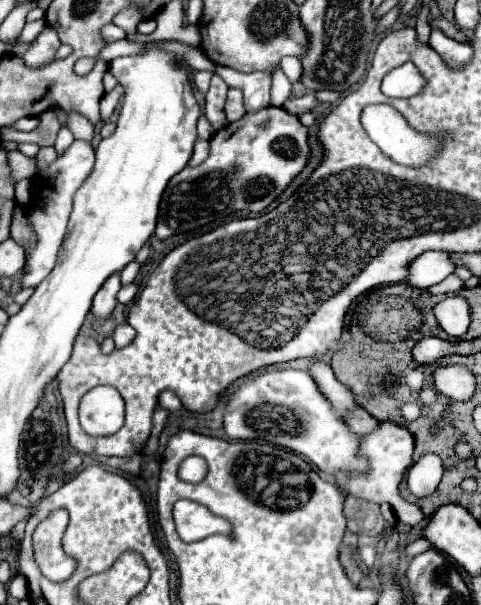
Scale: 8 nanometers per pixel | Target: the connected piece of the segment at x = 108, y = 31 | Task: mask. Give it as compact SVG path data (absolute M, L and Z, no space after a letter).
M106 24L106 26L102 28L102 40L104 40L106 44L112 44L112 42L116 42L116 40L122 40L124 36L126 36L126 32L124 32L122 28L114 26L114 24Z

